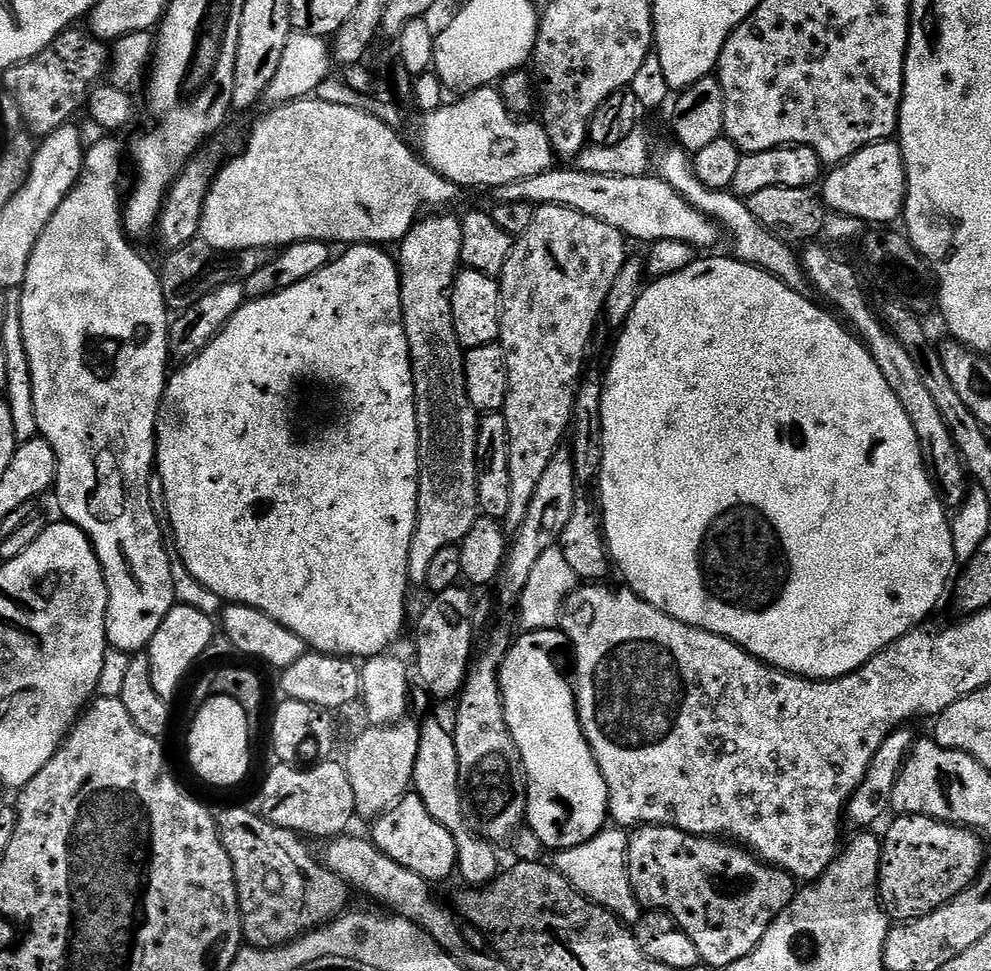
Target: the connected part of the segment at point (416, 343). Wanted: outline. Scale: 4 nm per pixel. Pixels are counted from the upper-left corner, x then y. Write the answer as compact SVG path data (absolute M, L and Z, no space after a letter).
M428 214L417 219L416 225L405 234L403 240L399 241L400 256L398 252L398 263L400 265L400 305L402 306L402 318L406 330L406 342L410 350L410 362L412 363L412 377L416 387L416 421L418 422L418 438L420 439L420 485L418 486L418 518L414 538L410 542L410 558L408 559L408 574L413 581L423 581L426 566L434 559L434 554L451 544L459 545L461 540L470 534L470 526L481 515L480 503L478 502L478 490L476 489L476 426L478 413L466 394L466 378L464 377L464 354L465 349L460 347L458 334L454 330L454 318L452 317L452 283L456 280L456 273L461 271L462 261L460 251L462 250L462 226L457 217L444 216L448 214Z

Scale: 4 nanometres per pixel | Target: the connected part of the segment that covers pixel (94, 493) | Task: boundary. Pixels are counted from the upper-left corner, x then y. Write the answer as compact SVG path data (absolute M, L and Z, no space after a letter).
M100 140L96 145L89 147L84 154L84 173L80 175L80 181L72 187L72 192L62 202L62 206L58 206L58 210L54 214L54 218L50 218L50 222L46 222L46 230L42 230L42 234L38 238L38 242L34 246L34 250L30 254L30 266L26 266L26 278L24 279L22 287L19 289L20 301L22 302L22 314L20 321L22 322L22 342L26 346L26 358L30 362L30 378L32 379L32 389L34 390L34 418L36 419L37 433L45 440L46 443L54 450L56 455L56 483L54 485L54 493L56 492L56 500L60 503L60 512L65 521L74 526L78 526L88 535L92 542L92 548L96 552L96 560L100 563L100 569L104 572L104 581L108 587L108 613L106 614L106 634L108 635L108 642L111 647L117 648L120 652L127 652L129 654L140 654L147 649L148 645L152 643L154 634L158 634L158 626L162 626L162 622L166 618L166 614L170 614L170 610L176 607L178 601L176 598L176 587L174 586L174 578L170 570L170 558L168 553L170 551L169 545L164 545L164 536L166 540L166 532L162 527L161 517L154 514L154 510L150 506L150 490L148 483L150 478L154 475L154 465L156 462L156 419L158 418L158 410L160 403L164 397L164 388L168 384L170 375L170 353L168 344L168 331L170 325L170 309L167 302L164 300L162 286L160 285L160 273L154 267L151 268L138 253L135 252L133 241L129 240L124 234L124 226L122 223L122 192L120 196L120 179L124 176L123 164L126 164L126 152L120 149L120 144L116 140Z

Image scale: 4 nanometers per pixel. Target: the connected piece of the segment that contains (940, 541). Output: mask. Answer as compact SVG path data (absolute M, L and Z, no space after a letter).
M712 256L709 260L697 258L690 266L686 266L686 270L678 270L678 274L661 276L653 279L651 283L641 291L638 302L634 302L634 310L630 310L624 327L619 329L617 336L620 337L617 338L616 349L608 360L608 373L606 371L603 373L600 389L602 466L598 477L598 485L600 484L598 508L602 513L604 543L608 545L608 554L615 571L617 568L624 575L623 583L637 592L643 600L650 602L650 606L662 610L678 622L686 622L690 626L713 632L734 642L739 648L745 648L751 656L758 657L771 668L781 668L784 672L791 672L793 676L805 676L807 680L839 680L841 676L857 672L871 656L878 654L884 648L889 648L898 638L902 638L913 628L921 627L927 621L924 619L939 606L944 591L947 588L949 591L950 581L953 579L952 567L957 567L958 564L949 513L938 498L938 494L934 494L934 486L922 462L918 434L914 434L914 426L910 426L910 418L906 418L906 410L902 410L902 402L898 402L886 378L882 378L882 370L878 370L878 362L874 362L868 349L827 307L819 303L811 304L813 301L809 297L790 290L790 286L778 282L778 278L766 274L761 268L743 264L735 258L727 260L724 256Z

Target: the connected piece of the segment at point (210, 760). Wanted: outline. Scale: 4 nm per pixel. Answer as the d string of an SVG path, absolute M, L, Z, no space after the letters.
M209 695L209 700L196 712L188 728L188 760L192 768L208 784L216 788L232 788L248 776L252 764L252 732L246 710L234 698Z

